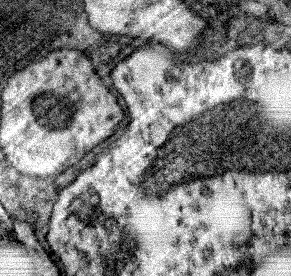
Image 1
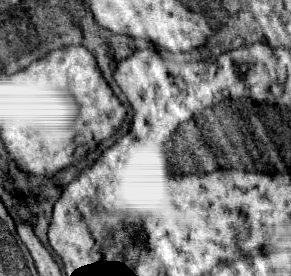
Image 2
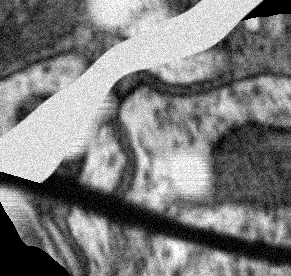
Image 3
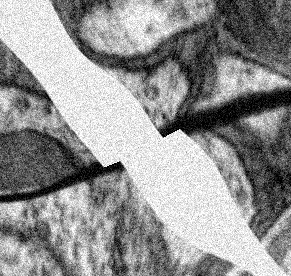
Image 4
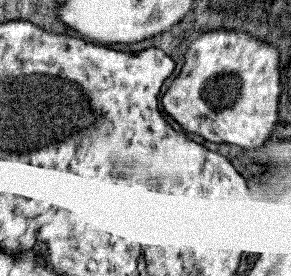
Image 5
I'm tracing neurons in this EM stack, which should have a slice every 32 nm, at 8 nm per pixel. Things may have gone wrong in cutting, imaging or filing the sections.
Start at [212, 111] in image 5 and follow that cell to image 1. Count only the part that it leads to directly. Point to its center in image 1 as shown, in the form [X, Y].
[52, 115]

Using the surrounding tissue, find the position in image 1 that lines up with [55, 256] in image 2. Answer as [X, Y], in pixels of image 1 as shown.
[52, 256]

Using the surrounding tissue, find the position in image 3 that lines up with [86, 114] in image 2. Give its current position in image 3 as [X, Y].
[88, 167]

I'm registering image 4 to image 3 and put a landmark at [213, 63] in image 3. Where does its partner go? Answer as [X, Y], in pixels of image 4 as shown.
[95, 31]

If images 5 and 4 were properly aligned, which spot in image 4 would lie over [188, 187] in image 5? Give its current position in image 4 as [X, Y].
[144, 222]

